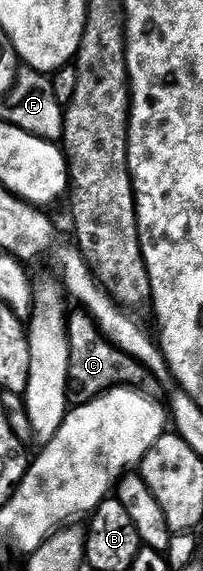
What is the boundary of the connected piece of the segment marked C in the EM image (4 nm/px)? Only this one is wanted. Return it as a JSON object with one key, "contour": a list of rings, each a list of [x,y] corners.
{"contour":[[[86,311],[72,312],[67,318],[67,338],[69,339],[69,379],[67,380],[67,400],[72,406],[84,405],[120,387],[143,387],[149,381],[149,374],[140,361],[121,351],[104,337],[95,320]]]}

